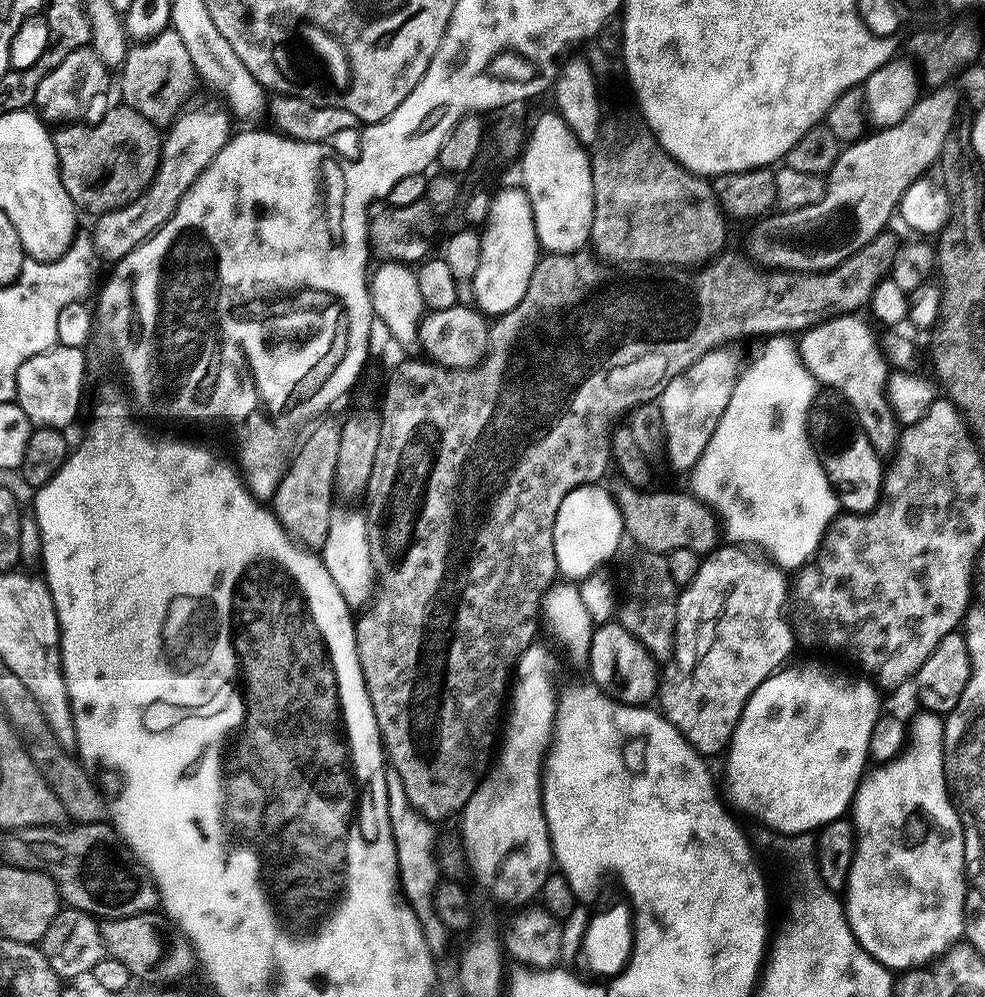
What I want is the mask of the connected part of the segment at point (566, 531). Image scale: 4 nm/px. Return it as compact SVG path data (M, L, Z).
M599 483L583 484L580 488L570 490L566 498L562 498L562 506L558 506L558 514L554 518L554 546L558 553L558 566L565 578L572 582L587 579L599 573L600 568L620 548L620 539L625 539L624 523L620 517L620 508L616 504L613 493L600 488Z

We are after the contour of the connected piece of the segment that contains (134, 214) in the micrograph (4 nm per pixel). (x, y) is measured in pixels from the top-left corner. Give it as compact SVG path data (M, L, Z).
M223 107L192 108L181 111L171 124L167 125L160 146L160 165L150 186L134 202L118 210L101 212L95 217L96 225L90 228L93 246L101 261L115 262L140 243L146 242L165 222L172 217L178 202L194 186L194 182L210 166L210 162L226 146L228 137L233 135L233 117Z

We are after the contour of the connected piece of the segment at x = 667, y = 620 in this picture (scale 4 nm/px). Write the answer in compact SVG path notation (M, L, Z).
M641 551L639 555L640 557L628 568L628 581L624 584L624 601L620 600L618 604L618 623L626 630L630 630L630 634L634 634L634 638L638 638L638 642L646 648L653 659L657 662L664 662L671 657L672 650L676 647L678 585L672 577L667 555L645 551Z

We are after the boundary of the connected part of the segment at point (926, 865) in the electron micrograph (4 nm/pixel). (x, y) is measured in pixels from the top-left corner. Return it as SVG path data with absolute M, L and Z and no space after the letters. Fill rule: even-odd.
M920 710L917 711L917 713L917 716L912 720L912 724L910 720L910 743L907 745L907 748L896 757L896 766L888 762L892 768L892 770L888 770L888 772L882 771L879 766L873 767L871 771L861 779L860 785L856 788L856 798L852 801L850 809L850 819L856 830L856 857L854 858L854 862L850 868L850 874L848 875L846 885L848 900L846 896L846 899L843 901L844 912L848 915L848 925L854 934L854 938L858 938L862 950L866 950L866 954L870 954L879 964L883 964L884 967L889 970L897 970L896 968L900 968L899 970L911 970L927 965L929 962L943 956L944 953L947 952L949 948L953 947L964 935L964 894L966 891L966 883L964 884L964 827L966 824L963 819L954 820L955 812L946 812L944 806L951 806L951 804L946 804L944 800L938 800L938 792L950 790L948 780L944 776L944 720L934 712ZM906 776L934 776L934 778L936 778L936 780L934 780L936 786L930 788L932 792L926 796L926 800L922 798L922 802L920 802L922 806L920 806L920 808L924 808L932 818L936 818L936 822L938 822L938 826L940 826L938 832L942 830L942 838L944 838L944 840L892 840L892 828L884 828L884 824L886 824L886 822L884 822L884 820L886 820L886 818L884 818L884 814L886 814L886 804L890 806L890 800L894 798L894 796L890 796L890 792L894 792L894 794L898 792L898 794L900 794L898 798L904 800L904 796L906 796L906 788L904 788L904 786L906 786Z

